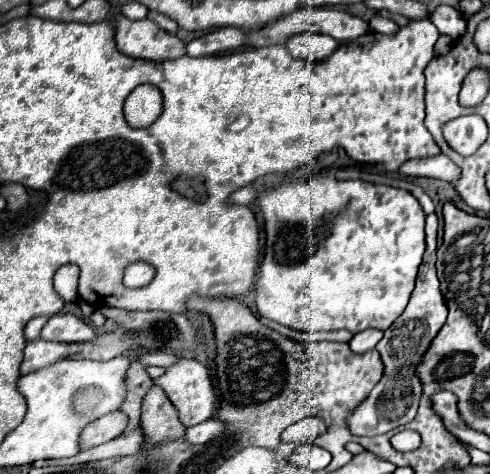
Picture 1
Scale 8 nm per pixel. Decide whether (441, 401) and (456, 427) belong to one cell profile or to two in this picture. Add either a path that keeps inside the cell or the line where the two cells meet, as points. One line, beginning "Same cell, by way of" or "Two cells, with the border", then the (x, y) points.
Same cell, by way of (441, 409)

